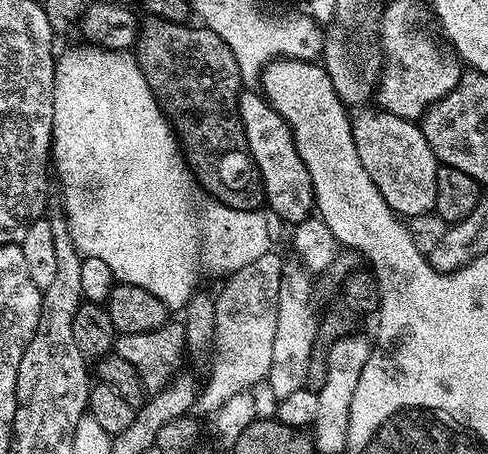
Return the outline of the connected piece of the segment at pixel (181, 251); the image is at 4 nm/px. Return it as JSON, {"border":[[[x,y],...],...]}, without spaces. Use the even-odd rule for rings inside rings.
{"border":[[[88,48],[92,49],[72,49],[69,53],[61,52],[54,75],[54,123],[52,124],[50,161],[54,166],[55,176],[56,173],[60,176],[60,185],[64,188],[64,210],[62,210],[62,213],[68,223],[70,239],[74,239],[74,247],[84,257],[102,259],[102,263],[106,263],[106,267],[110,267],[113,278],[117,282],[142,287],[146,291],[150,291],[150,295],[159,299],[169,311],[183,310],[194,292],[192,284],[195,283],[196,277],[192,273],[198,272],[199,269],[205,269],[208,273],[229,275],[238,271],[240,267],[249,265],[254,259],[261,258],[262,255],[269,253],[273,245],[272,233],[268,230],[268,221],[263,217],[263,212],[260,209],[238,211],[226,207],[221,201],[213,201],[211,197],[196,192],[189,170],[183,164],[180,164],[181,166],[176,165],[178,143],[174,138],[174,131],[164,110],[160,108],[160,102],[150,91],[135,56],[122,49]]]}

